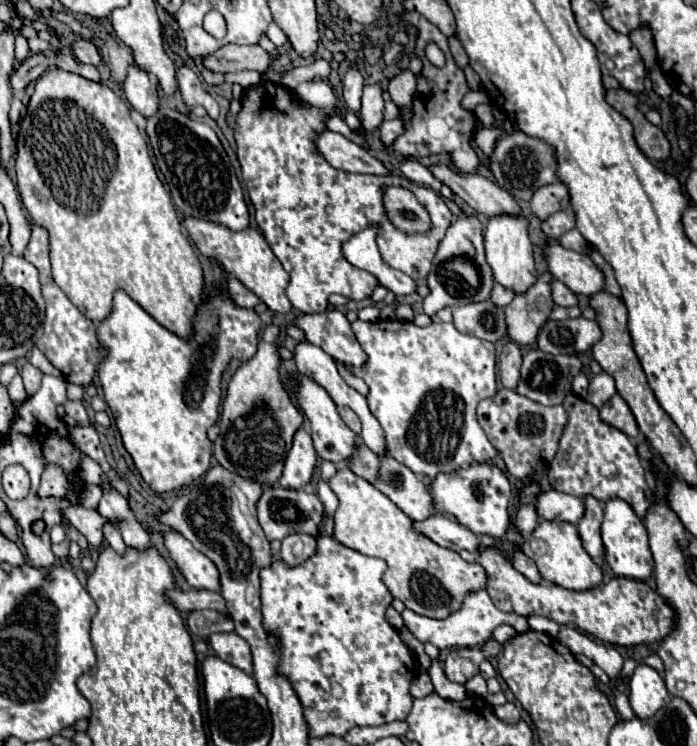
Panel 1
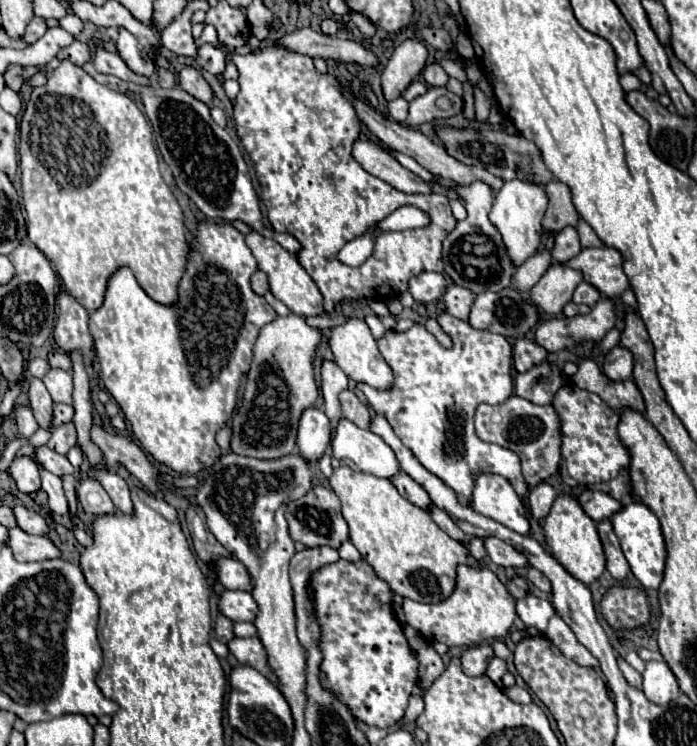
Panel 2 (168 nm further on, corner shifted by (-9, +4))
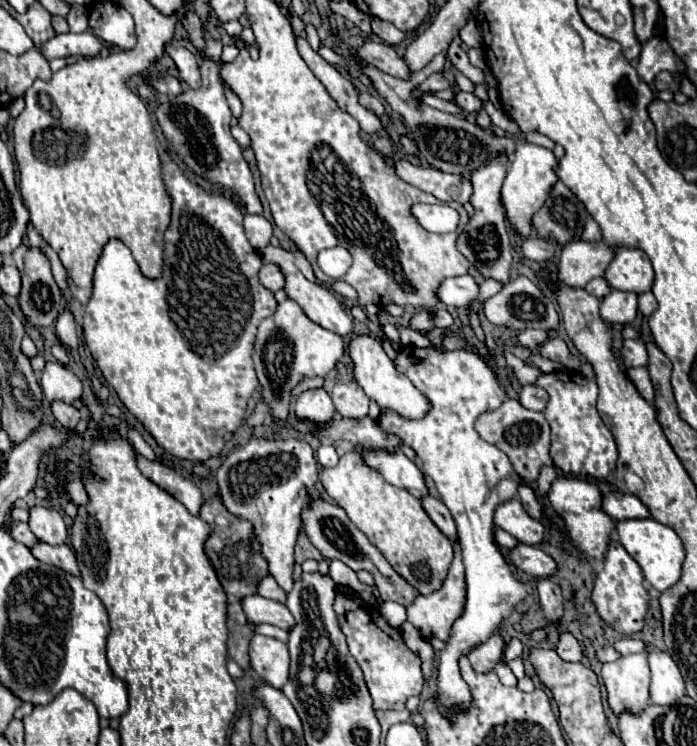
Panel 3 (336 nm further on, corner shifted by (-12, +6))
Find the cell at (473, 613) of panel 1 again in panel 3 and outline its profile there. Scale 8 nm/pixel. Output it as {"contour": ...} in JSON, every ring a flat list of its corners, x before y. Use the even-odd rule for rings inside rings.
{"contour":[[454,540,454,560,450,566,450,572,446,576,446,582,440,590,432,592,430,596,416,596,416,600,406,608,408,610,408,622,412,622,420,634,424,638,440,638,440,640,448,640,452,634,452,626,456,622,456,618,460,618,460,614,464,612,464,602,466,602,466,594,464,594,464,564,462,564,462,546,458,540]]}

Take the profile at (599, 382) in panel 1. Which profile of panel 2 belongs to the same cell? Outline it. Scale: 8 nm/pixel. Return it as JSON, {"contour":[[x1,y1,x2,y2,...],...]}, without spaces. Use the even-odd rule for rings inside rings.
{"contour":[[615,346,605,356,603,374,609,376,615,382,631,378,631,374,633,374,633,354,627,348,623,348,623,346]]}

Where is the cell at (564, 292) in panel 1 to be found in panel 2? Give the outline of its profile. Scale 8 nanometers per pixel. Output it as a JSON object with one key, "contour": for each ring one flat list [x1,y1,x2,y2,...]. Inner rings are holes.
{"contour":[[581,282,575,288,575,294,573,294,573,302,575,304,587,304,587,306,593,306,599,298,601,298,599,290,595,290,589,282]]}

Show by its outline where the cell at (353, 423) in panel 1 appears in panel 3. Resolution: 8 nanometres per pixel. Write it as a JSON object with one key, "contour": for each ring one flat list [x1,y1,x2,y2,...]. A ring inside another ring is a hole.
{"contour":[[354,380,336,384,332,390,332,402,342,418,360,420,368,416,370,398,364,394,364,390,360,390,360,386]]}

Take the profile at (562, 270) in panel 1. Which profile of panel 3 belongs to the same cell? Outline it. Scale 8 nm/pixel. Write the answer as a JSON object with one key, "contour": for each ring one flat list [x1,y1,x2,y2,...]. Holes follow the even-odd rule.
{"contour":[[636,248,614,250,614,260,604,272,612,290,620,292,648,292,654,282,654,270,648,256]]}

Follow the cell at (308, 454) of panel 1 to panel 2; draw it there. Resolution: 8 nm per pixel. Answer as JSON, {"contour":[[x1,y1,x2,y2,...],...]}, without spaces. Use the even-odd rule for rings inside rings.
{"contour":[[315,406,307,408,301,414,299,430,297,430,299,454,309,462,317,462,325,454,329,442,331,442,329,418,325,416,323,410]]}

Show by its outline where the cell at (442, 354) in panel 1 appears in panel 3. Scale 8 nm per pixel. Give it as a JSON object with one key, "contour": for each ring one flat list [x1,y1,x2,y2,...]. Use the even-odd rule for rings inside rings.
{"contour":[[404,346,398,350,394,364,396,364,398,372,408,376,412,380,412,384,428,398,430,410,418,420,408,420,408,418,394,414,388,408,384,408,384,410,380,410,378,424,382,430,398,436,404,444,408,444,416,452,424,474,428,474,434,480,442,502,452,512,452,518,454,518,456,530,458,530,458,540,462,544,464,568,466,568,466,604,464,604,462,616,452,626,452,638,446,642,446,650,442,650,438,656,438,698,442,700,444,706,454,706,454,704,466,706,470,702,470,690,458,672,458,658,462,654,468,654,474,646,486,642,492,636,494,628,500,624,500,620,510,616,512,606,528,594,528,586,520,584,514,578,510,564,502,556,500,548,494,544,494,528,492,528,494,526,492,518,494,518,496,506,504,500,516,496,518,486,524,480,514,470,510,458,502,450,498,450,496,446,484,442,474,430,476,416,480,416,486,410,498,408,504,400,508,400,508,394,506,394,504,384,498,380,498,374,488,366,488,362,484,360,484,356,478,348,464,348,458,352,442,352,438,346,430,346,430,348]]}

